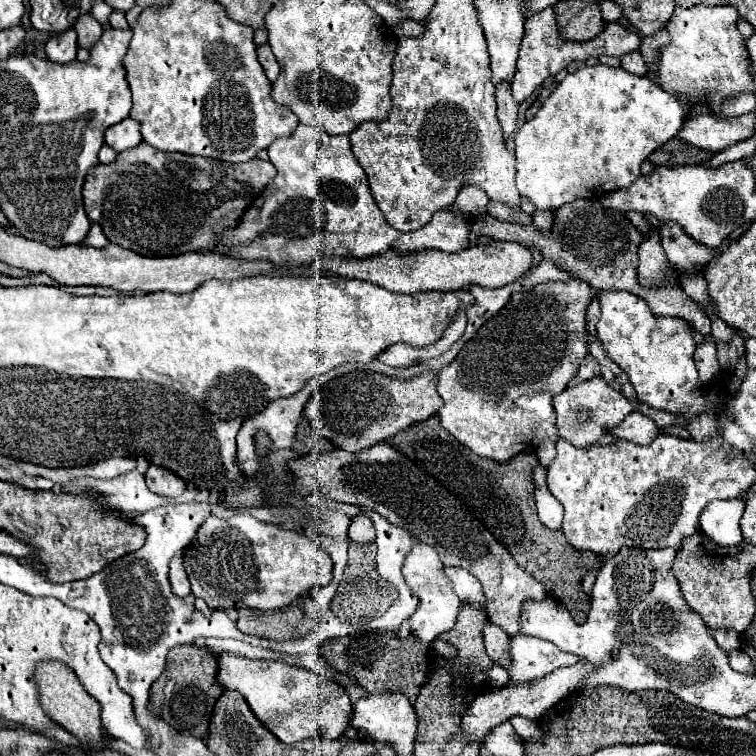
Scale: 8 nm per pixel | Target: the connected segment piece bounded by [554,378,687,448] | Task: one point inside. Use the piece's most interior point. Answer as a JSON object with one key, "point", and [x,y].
{"point":[584,413]}

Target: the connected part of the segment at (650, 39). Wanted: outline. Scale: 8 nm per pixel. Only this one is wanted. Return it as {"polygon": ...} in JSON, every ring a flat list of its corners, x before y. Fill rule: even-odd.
{"polygon":[[660,28,658,34,652,34,652,36,644,36,642,38,642,56,646,60,646,66,650,72,656,70,658,66,658,52,660,48,664,48,666,44,670,44,670,34,666,32,666,28]]}

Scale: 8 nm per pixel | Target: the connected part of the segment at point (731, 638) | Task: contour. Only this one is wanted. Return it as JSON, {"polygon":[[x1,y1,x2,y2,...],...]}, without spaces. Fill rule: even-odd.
{"polygon":[[720,630,720,632,714,632,712,634,714,640,718,642,718,646,728,654,730,650,736,650,738,644,740,644,740,638,738,638,738,632,734,630]]}

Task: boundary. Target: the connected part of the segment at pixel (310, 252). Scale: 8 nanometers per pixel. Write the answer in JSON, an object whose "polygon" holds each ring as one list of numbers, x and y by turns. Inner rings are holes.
{"polygon":[[300,124,296,132,290,138,280,138,268,148,270,162,278,168,276,178,264,188,264,192,252,202,252,206,242,216,242,224,234,230,222,232,220,244,224,246,224,252,236,258,244,260,272,260,276,266,302,266,310,264,320,256,344,256,344,258,372,258,386,250,396,252,420,252,428,248,438,248,442,252,460,252,468,246,468,234,470,234,470,222,454,216,450,210,440,210,434,214,434,218,416,232,400,232,394,230,382,216,380,208,376,206,370,188,368,178,354,158,350,150,350,138,348,136,332,136,320,126,306,126]]}

